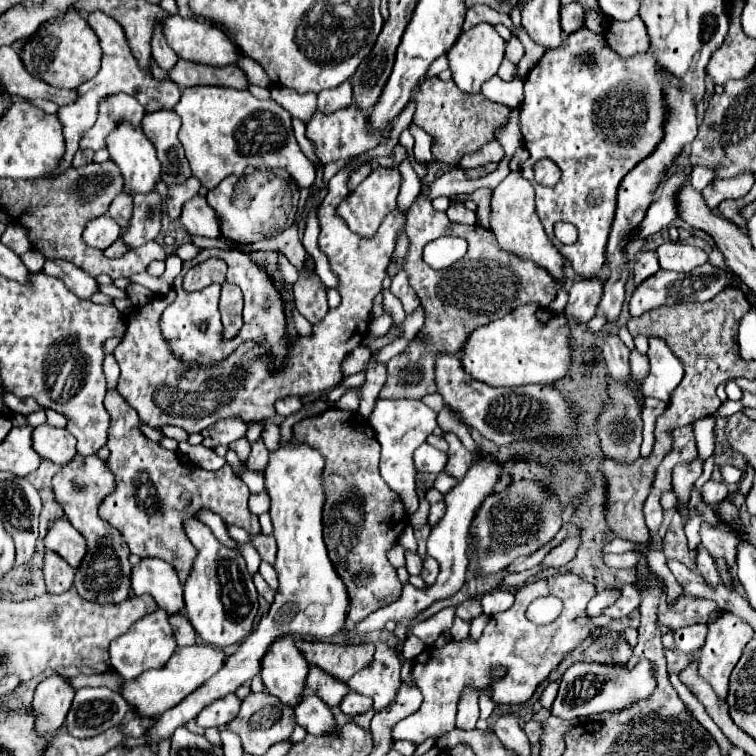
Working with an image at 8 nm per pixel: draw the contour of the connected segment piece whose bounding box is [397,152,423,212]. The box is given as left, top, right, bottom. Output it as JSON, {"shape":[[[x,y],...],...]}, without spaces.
{"shape":[[[409,152],[405,154],[403,162],[401,162],[397,168],[399,168],[401,178],[403,178],[403,180],[401,180],[401,190],[399,190],[399,196],[397,196],[397,208],[399,208],[401,212],[405,212],[405,210],[409,210],[409,206],[411,206],[411,204],[415,202],[415,198],[419,196],[423,184],[421,184],[421,180],[419,180],[419,176],[415,174],[413,166],[411,166]]]}

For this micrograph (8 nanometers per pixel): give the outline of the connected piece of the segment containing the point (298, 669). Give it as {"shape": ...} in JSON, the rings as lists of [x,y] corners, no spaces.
{"shape":[[[293,636],[277,638],[261,658],[261,678],[265,690],[281,702],[293,706],[301,698],[309,664],[295,646]]]}

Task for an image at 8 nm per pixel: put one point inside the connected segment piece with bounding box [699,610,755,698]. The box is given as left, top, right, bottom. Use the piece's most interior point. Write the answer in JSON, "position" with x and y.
{"position":[728,634]}

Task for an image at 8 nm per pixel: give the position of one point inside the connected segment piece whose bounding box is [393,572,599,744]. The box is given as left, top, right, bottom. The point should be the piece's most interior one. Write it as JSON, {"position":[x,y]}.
{"position":[529,652]}

